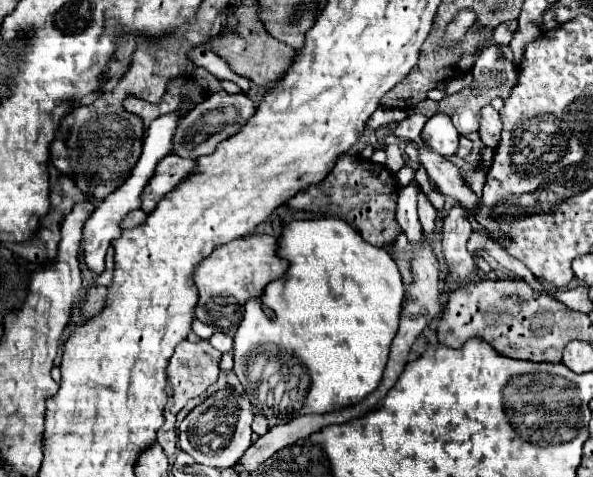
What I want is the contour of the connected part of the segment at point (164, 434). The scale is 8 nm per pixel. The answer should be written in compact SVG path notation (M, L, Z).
M183 341L177 345L171 361L169 361L169 379L167 379L167 405L165 405L165 425L159 429L157 433L157 441L163 447L165 455L175 455L175 447L177 447L177 429L175 429L175 417L177 413L183 409L183 405L201 395L211 383L215 383L217 375L219 375L219 359L221 359L221 351L217 351L209 341L201 341L201 343L189 343Z

